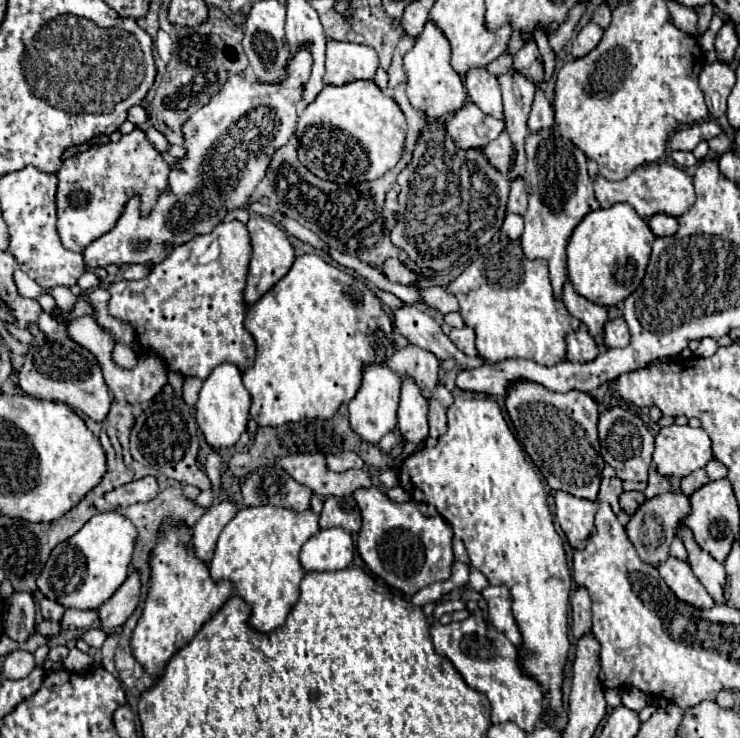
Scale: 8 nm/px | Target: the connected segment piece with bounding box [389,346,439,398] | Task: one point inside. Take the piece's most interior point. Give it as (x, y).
(422, 365)

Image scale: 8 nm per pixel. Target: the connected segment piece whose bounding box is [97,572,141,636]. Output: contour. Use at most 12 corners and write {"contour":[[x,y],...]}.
{"contour":[[139,574],[97,610],[107,636],[123,626],[139,602]]}

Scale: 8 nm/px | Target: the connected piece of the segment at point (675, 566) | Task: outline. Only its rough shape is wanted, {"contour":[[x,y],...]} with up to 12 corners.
{"contour":[[669,556],[657,570],[683,602],[715,604],[685,560]]}

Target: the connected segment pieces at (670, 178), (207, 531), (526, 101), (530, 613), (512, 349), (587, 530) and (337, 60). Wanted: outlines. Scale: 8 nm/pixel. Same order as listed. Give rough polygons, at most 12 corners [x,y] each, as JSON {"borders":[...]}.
{"borders":[[[667,162],[593,180],[601,208],[629,202],[643,220],[695,202],[689,174]],[[235,500],[209,506],[193,528],[195,554],[211,562],[221,530],[237,512]],[[521,72],[499,78],[505,130],[517,162],[513,174],[525,172],[523,140],[535,98],[535,84]],[[495,398],[399,482],[509,586],[521,668],[561,708],[571,576]],[[519,240],[449,284],[489,362],[565,360],[581,324]],[[555,494],[555,518],[573,550],[593,532],[599,502]],[[327,42],[325,84],[373,80],[377,52]]]}

